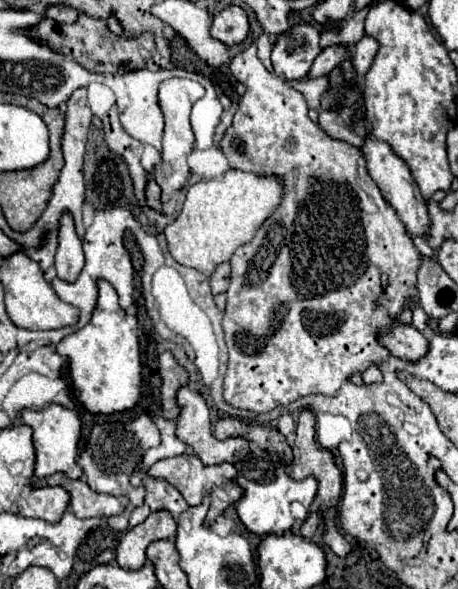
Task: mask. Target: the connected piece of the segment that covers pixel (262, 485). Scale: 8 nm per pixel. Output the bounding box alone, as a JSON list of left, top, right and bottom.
[236,446,318,534]

